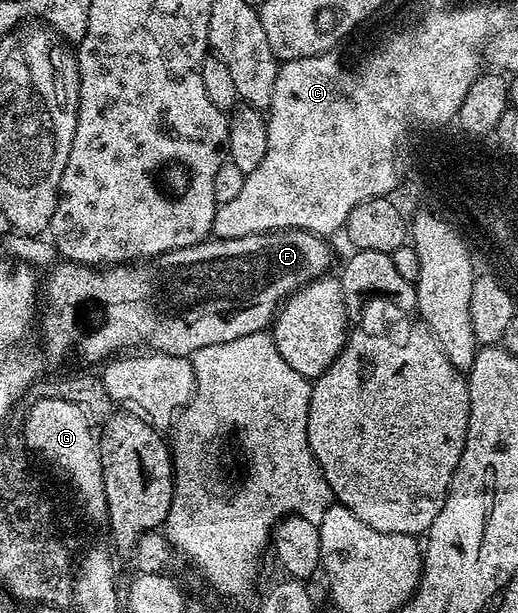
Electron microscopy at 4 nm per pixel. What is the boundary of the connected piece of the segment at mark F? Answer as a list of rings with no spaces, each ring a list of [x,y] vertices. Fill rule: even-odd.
[[[290,228],[289,230],[281,230],[280,232],[262,232],[261,234],[253,234],[252,236],[246,236],[245,238],[233,238],[232,240],[221,240],[218,238],[208,238],[203,241],[202,244],[194,244],[193,246],[185,246],[181,250],[173,250],[172,252],[166,252],[165,254],[161,254],[160,256],[156,256],[154,260],[145,260],[142,262],[132,262],[129,264],[113,264],[110,266],[92,266],[90,264],[73,264],[70,262],[59,262],[54,265],[46,273],[47,276],[47,285],[42,285],[41,292],[43,292],[47,297],[42,297],[41,300],[41,319],[37,324],[37,332],[43,335],[43,348],[41,344],[41,352],[44,357],[48,361],[51,360],[67,360],[70,356],[76,356],[79,360],[88,360],[89,363],[98,365],[100,362],[106,361],[108,358],[114,357],[116,354],[122,353],[124,350],[146,350],[148,353],[163,353],[165,355],[175,355],[175,356],[186,356],[188,358],[191,357],[194,352],[197,350],[201,350],[201,346],[217,346],[221,342],[233,342],[233,338],[245,338],[245,334],[257,334],[258,332],[270,329],[272,327],[273,321],[279,311],[283,306],[284,300],[287,297],[292,296],[294,292],[297,291],[298,288],[305,287],[308,282],[311,280],[318,280],[319,277],[328,275],[329,269],[327,268],[331,264],[331,248],[326,239],[322,236],[318,236],[317,234],[313,234],[312,232],[306,232],[305,230],[297,230],[296,228]],[[159,280],[171,280],[171,300],[175,300],[175,316],[163,316],[163,304],[159,304],[159,300],[161,298],[161,290],[159,288]]]

